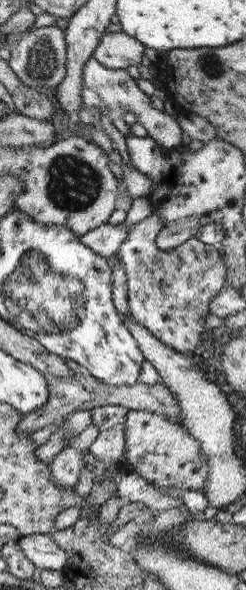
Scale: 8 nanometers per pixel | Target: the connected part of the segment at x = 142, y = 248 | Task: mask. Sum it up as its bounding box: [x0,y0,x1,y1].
[117,213,225,354]

